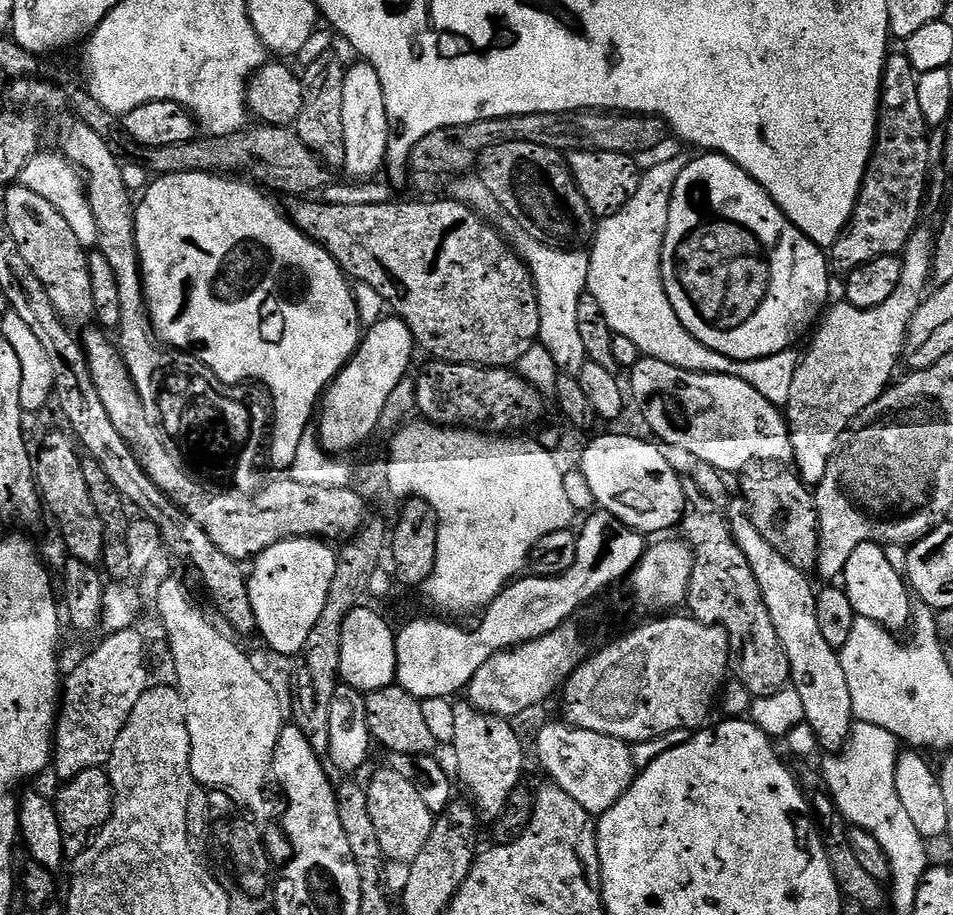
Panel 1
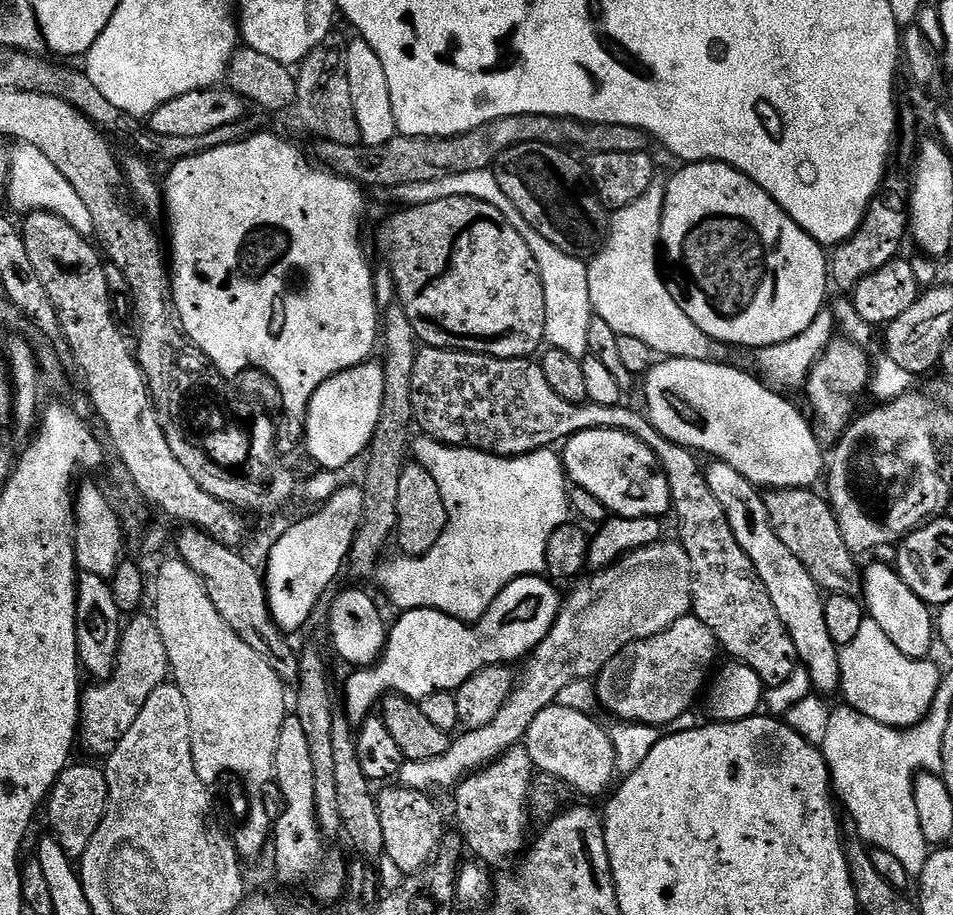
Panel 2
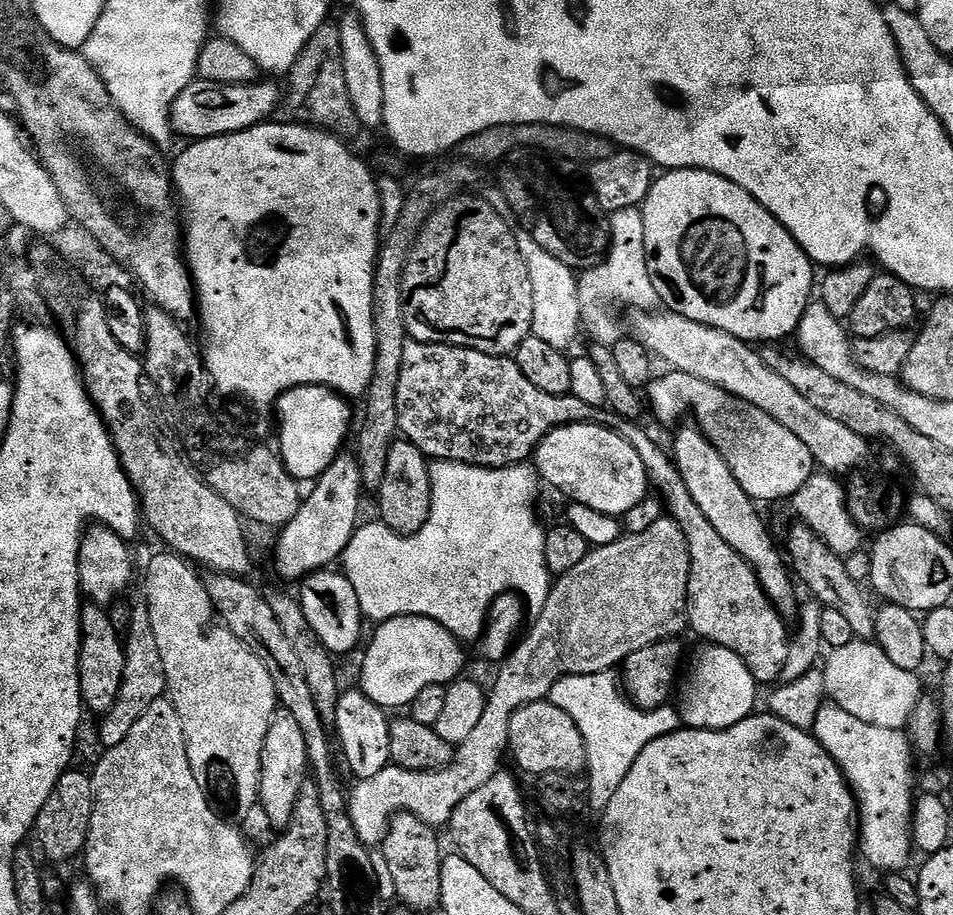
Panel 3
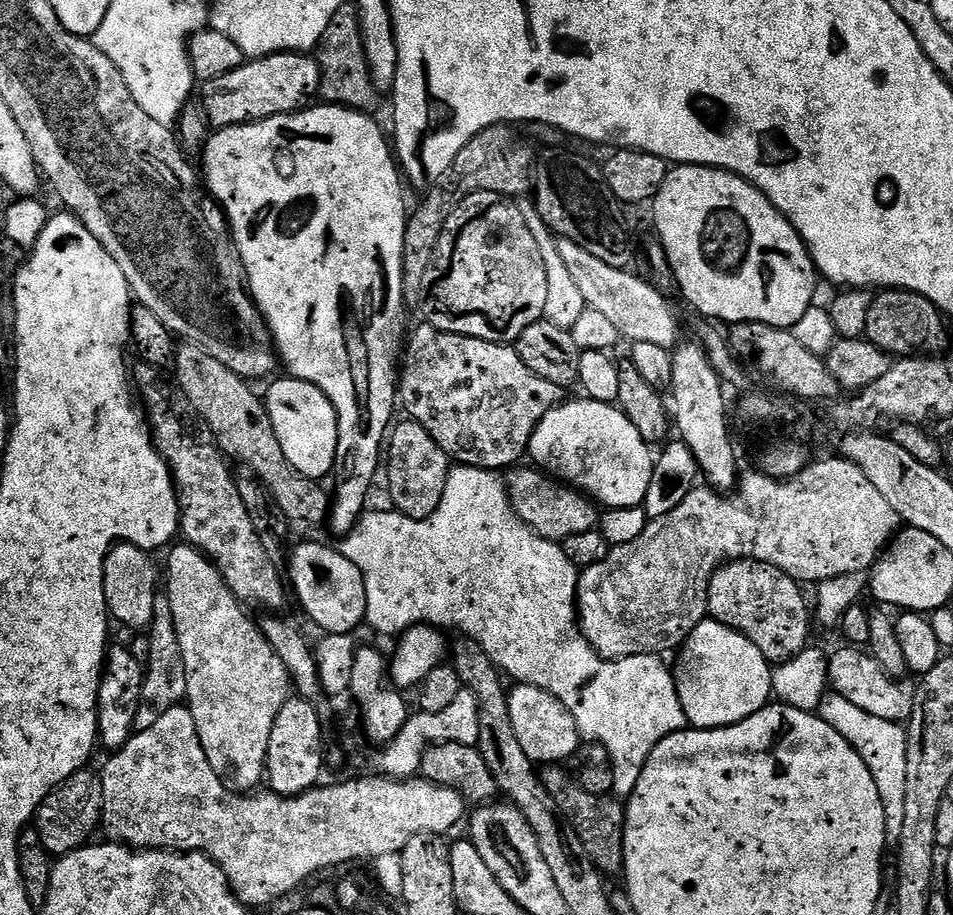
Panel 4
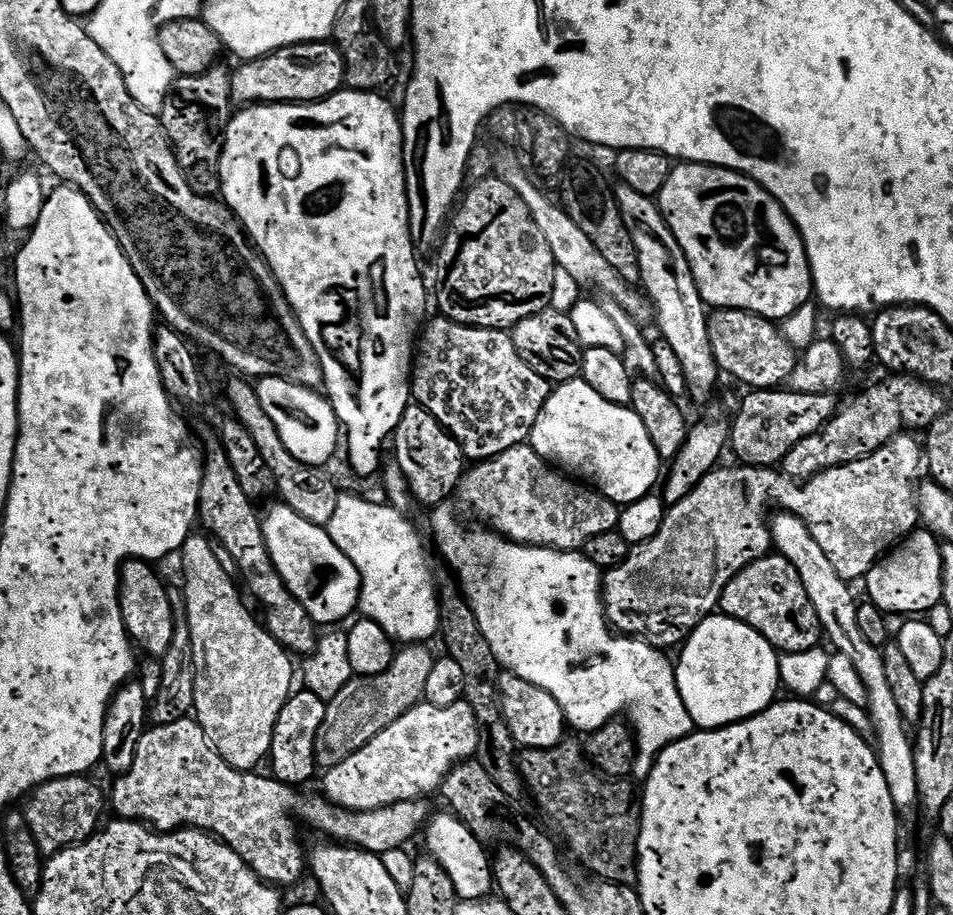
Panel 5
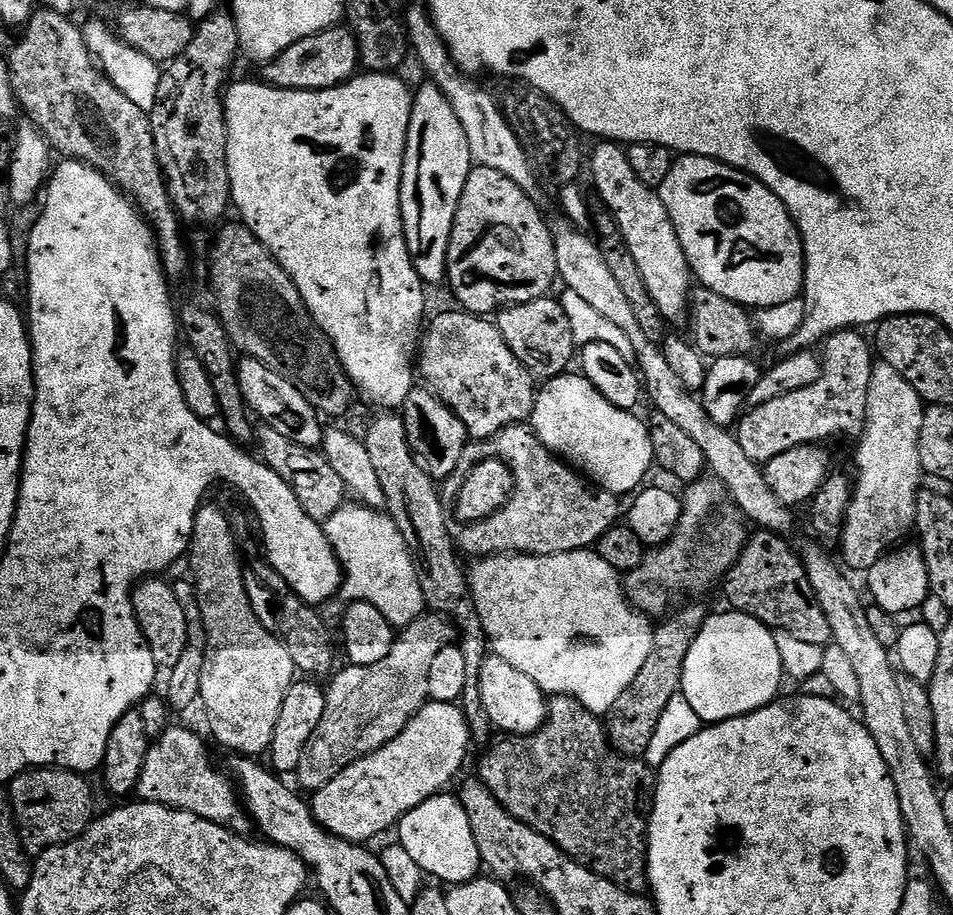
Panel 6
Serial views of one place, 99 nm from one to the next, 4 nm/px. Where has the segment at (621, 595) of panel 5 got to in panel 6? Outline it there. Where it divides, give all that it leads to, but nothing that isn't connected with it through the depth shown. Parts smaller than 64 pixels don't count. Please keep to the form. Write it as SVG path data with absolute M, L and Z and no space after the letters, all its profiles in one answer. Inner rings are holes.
M876 362L872 365L870 374L870 388L866 394L866 418L862 435L859 437L861 448L856 452L856 472L860 477L855 477L854 487L852 489L852 501L848 503L848 511L844 517L844 527L838 543L844 547L844 560L860 574L867 573L869 568L874 566L884 557L885 552L897 547L900 540L907 532L913 531L916 523L915 508L916 500L922 491L920 476L922 469L920 467L920 435L922 434L922 422L926 405L924 400L894 370L894 366L883 362ZM701 478L683 491L680 521L672 536L659 547L653 547L645 555L644 564L627 573L622 580L629 604L649 618L667 617L674 606L684 600L683 596L708 592L716 583L717 587L727 577L746 543L741 517L730 503L722 481ZM715 516L716 524L712 521Z

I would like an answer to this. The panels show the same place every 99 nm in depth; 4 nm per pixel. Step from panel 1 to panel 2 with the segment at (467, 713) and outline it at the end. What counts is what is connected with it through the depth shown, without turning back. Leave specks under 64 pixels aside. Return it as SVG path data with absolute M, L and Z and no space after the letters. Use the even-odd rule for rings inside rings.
M517 746L511 748L509 752L504 752L487 768L465 775L464 779L456 785L454 795L456 795L456 824L460 827L458 835L464 841L465 849L477 856L473 856L477 861L485 865L500 864L511 852L520 854L525 851L524 831L528 828L528 820L530 821L528 788L532 785L533 775L534 765L527 747Z

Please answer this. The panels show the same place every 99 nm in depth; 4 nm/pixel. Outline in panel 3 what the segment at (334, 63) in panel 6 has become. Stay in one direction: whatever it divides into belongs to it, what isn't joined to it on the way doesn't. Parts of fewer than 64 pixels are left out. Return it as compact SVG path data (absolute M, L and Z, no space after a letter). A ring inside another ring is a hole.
M197 78L171 106L172 124L193 141L234 134L271 121L280 104L280 88L276 84L227 84Z

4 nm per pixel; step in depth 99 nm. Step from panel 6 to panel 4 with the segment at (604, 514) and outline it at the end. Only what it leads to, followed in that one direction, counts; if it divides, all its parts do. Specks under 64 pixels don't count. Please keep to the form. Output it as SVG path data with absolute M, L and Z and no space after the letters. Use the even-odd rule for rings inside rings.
M516 466L511 469L512 477L509 475L506 480L508 496L512 500L512 508L515 509L517 516L537 536L562 542L574 534L586 534L597 527L597 505L583 491L553 478L535 466L524 467Z

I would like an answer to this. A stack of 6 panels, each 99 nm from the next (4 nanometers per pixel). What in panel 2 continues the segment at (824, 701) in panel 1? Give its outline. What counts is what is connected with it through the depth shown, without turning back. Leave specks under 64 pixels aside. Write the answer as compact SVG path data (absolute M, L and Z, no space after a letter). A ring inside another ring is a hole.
M712 462L709 465L709 468L706 468L707 495L709 492L716 499L713 501L726 514L726 518L730 522L730 530L734 534L738 546L742 546L744 557L752 564L757 580L766 590L766 594L770 596L770 602L774 606L782 626L794 642L797 661L809 672L811 687L820 694L832 691L835 693L840 686L840 652L831 640L830 633L826 628L826 620L823 618L825 597L822 595L821 588L816 585L814 578L810 578L806 566L802 566L798 562L798 558L794 558L794 554L790 554L790 550L786 550L786 546L782 546L778 534L774 534L774 526L770 526L770 518L766 514L761 493L756 485L751 484L746 478L742 478L742 474L738 474L738 470L734 470L728 464Z

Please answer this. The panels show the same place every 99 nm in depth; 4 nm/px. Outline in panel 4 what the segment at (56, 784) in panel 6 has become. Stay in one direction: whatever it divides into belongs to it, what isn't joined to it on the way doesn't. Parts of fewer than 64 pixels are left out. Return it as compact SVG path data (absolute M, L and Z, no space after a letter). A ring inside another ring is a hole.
M88 771L75 772L70 779L52 791L36 811L34 826L42 838L42 846L53 857L59 858L76 848L83 848L93 839L92 831L101 827L104 810L102 782L95 771Z

